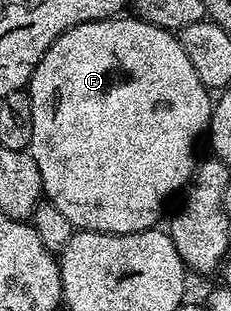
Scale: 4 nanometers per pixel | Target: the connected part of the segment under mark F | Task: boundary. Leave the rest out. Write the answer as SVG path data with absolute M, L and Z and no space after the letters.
M136 16L125 17L104 18L102 22L78 24L75 28L63 32L63 36L56 38L51 48L47 48L43 60L39 60L35 72L29 77L27 93L31 100L33 127L28 151L32 154L35 164L39 164L44 197L55 208L59 208L59 212L63 212L63 216L67 216L67 220L71 220L77 230L94 230L104 234L134 234L140 230L154 229L160 223L157 221L160 220L169 197L177 189L180 191L192 178L199 161L197 137L206 133L213 111L214 99L211 97L211 91L203 84L203 80L199 80L195 64L187 60L187 52L183 52L180 37L174 31L147 24Z

